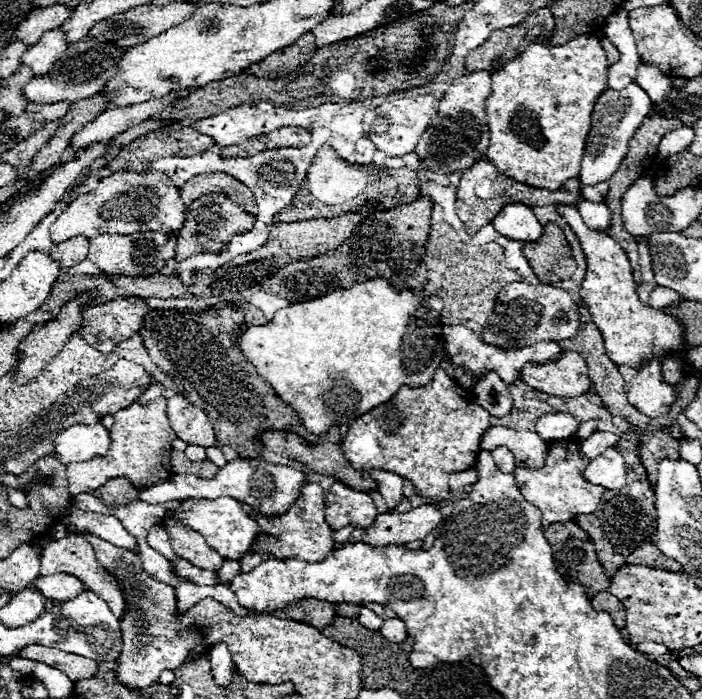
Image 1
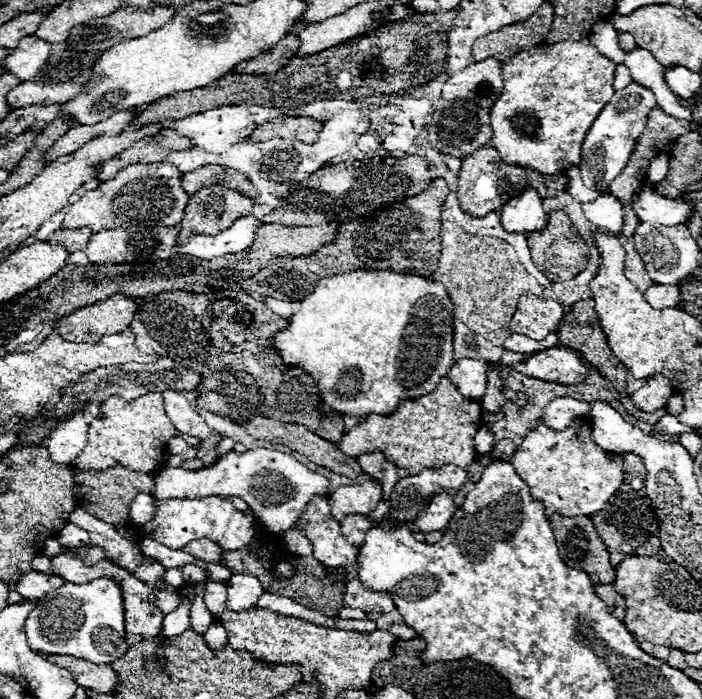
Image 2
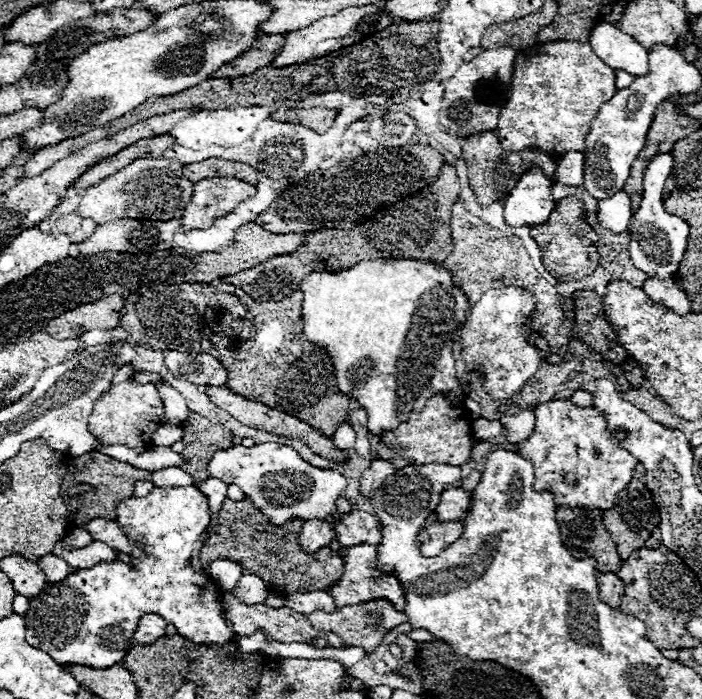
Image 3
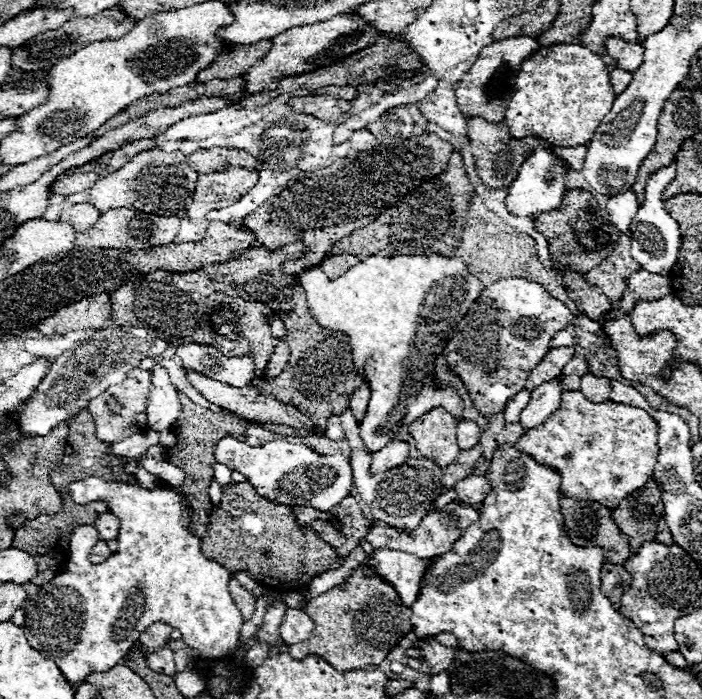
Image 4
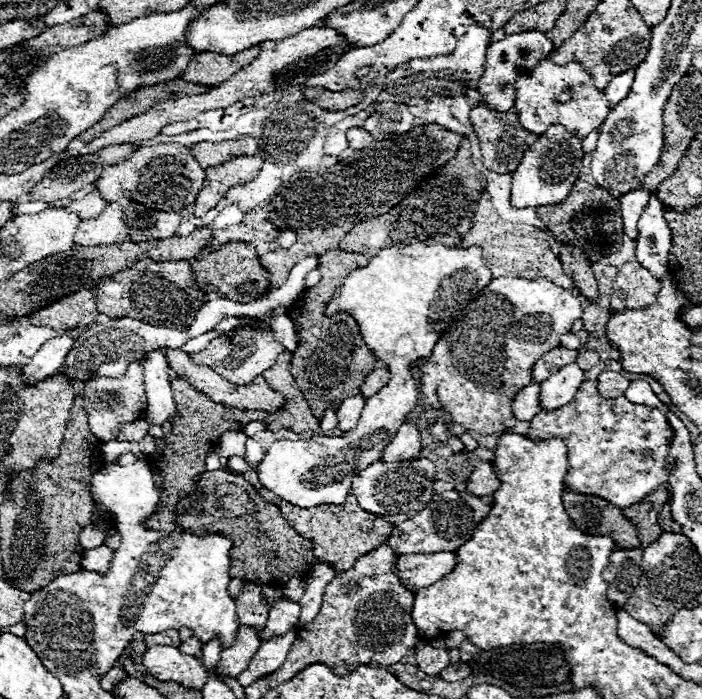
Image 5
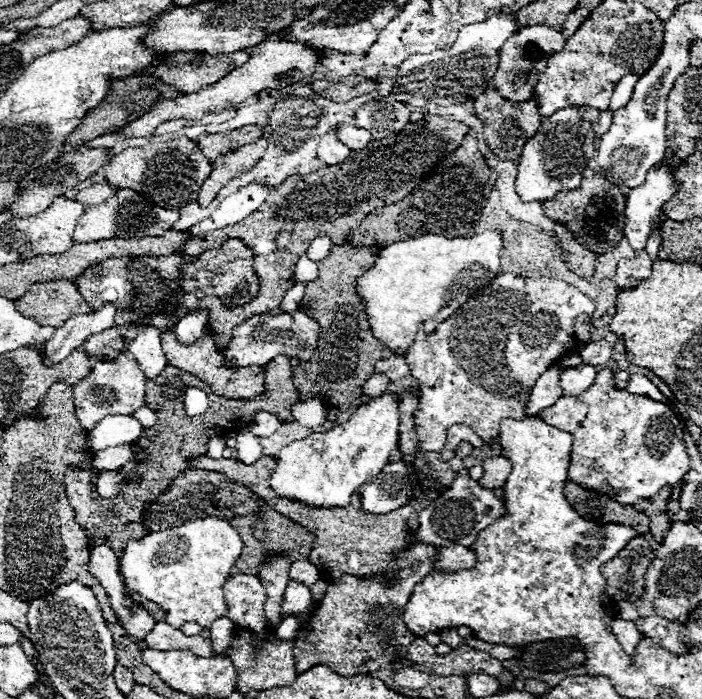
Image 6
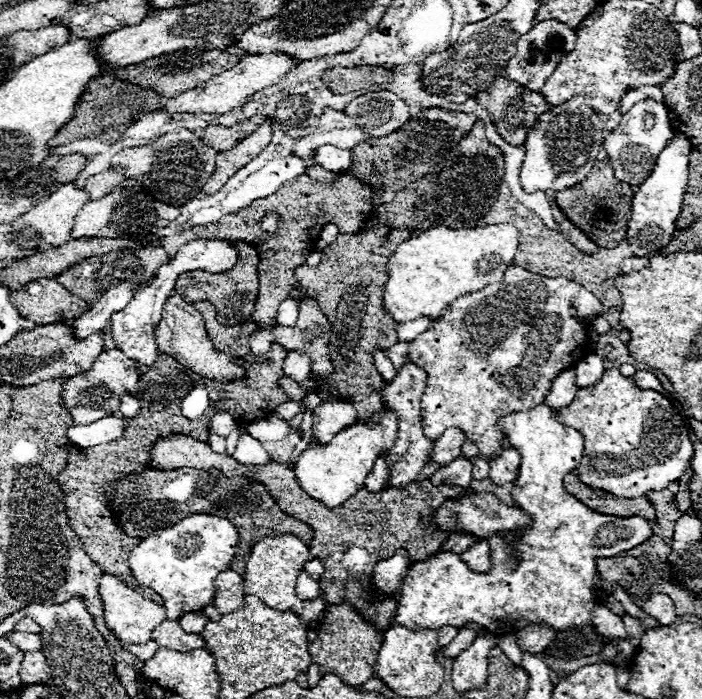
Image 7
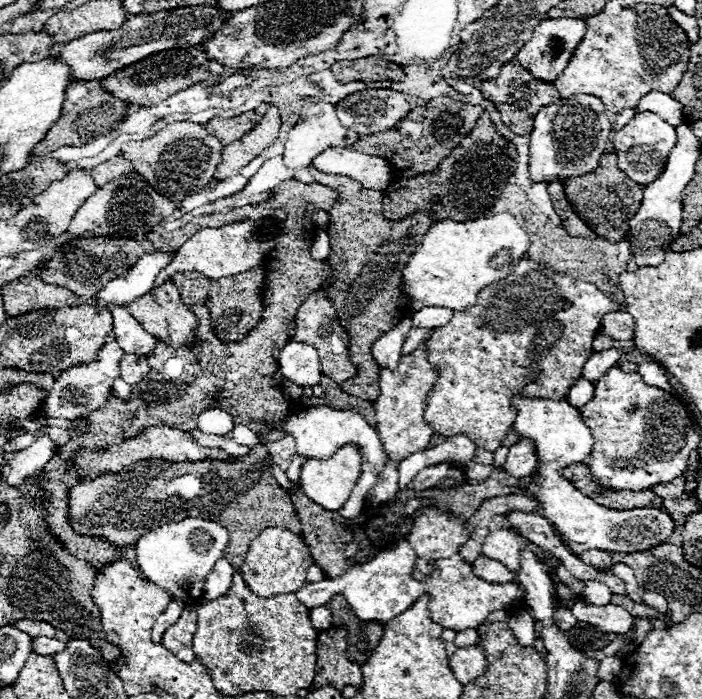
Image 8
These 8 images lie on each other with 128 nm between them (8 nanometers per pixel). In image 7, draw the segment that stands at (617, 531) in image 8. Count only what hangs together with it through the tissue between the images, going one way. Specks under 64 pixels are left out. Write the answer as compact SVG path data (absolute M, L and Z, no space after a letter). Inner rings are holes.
M538 404L536 408L530 408L526 412L512 412L500 420L500 426L504 428L504 434L508 436L510 444L516 446L516 450L522 456L520 472L514 482L512 496L516 504L524 512L528 512L534 520L532 530L526 530L522 538L518 540L518 546L522 550L520 552L522 562L518 566L510 564L506 542L500 536L488 540L490 550L492 550L492 562L494 562L494 568L488 574L478 574L472 570L446 570L446 562L444 562L446 552L438 552L424 560L411 562L408 552L400 548L396 556L388 560L380 560L374 566L374 574L370 580L384 596L398 594L396 622L404 624L406 628L412 628L412 630L416 628L438 630L442 626L462 628L468 622L476 622L482 628L488 628L488 632L502 636L502 634L514 634L528 624L540 624L540 622L552 624L552 628L556 630L566 630L566 628L574 628L582 624L592 626L590 622L592 608L600 604L594 592L594 576L596 576L594 558L616 556L624 552L626 548L636 548L654 534L654 522L648 522L642 516L622 518L622 516L600 514L584 506L576 496L570 496L564 490L564 484L562 484L564 474L572 472L572 468L576 468L582 460L584 436L576 428L568 428L560 424L554 408L546 404Z

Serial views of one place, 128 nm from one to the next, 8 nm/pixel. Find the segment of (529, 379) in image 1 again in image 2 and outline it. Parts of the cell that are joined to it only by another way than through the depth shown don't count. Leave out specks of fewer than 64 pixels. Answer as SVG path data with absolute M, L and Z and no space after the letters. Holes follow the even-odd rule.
M568 348L542 350L530 356L526 362L516 364L516 370L526 376L536 376L540 380L554 380L562 384L582 384L588 376L588 370L580 364L580 358Z

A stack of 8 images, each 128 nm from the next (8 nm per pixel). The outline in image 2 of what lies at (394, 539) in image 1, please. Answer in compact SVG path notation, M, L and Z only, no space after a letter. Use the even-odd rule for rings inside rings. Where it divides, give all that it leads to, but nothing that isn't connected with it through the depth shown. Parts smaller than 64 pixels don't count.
M444 492L436 494L432 502L424 508L420 518L414 524L410 524L410 528L414 532L424 532L424 534L432 530L444 530L450 524L456 510L458 506L450 494L444 494Z

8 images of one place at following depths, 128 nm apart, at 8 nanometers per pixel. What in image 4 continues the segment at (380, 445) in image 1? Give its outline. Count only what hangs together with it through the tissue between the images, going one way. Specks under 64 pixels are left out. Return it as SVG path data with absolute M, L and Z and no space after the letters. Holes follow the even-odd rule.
M436 406L410 424L410 436L422 456L432 458L440 468L446 468L460 452L456 442L456 418ZM332 416L332 420L328 420L324 436L330 438L330 440L342 440L344 438L344 430L342 430L342 424L340 424L338 416Z

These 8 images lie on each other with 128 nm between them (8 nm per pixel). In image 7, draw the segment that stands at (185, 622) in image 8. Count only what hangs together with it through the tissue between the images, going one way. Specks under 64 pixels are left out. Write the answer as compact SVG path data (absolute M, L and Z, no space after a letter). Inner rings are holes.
M164 620L162 624L156 626L152 632L152 640L158 642L162 648L170 648L176 652L190 652L194 648L202 648L202 638L200 634L194 632L184 632L178 620Z

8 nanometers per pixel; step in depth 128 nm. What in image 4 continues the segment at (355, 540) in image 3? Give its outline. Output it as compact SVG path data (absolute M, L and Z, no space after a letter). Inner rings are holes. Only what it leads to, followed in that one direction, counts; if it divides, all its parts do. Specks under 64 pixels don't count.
M450 502L441 511L431 510L422 518L422 522L413 530L404 530L397 532L394 528L386 528L386 526L378 526L374 524L370 534L368 534L368 542L374 548L388 548L388 550L398 550L420 556L420 558L434 558L440 554L450 552L452 544L460 538L460 534L464 534L464 530L478 520L478 510L472 504L464 504L464 502Z

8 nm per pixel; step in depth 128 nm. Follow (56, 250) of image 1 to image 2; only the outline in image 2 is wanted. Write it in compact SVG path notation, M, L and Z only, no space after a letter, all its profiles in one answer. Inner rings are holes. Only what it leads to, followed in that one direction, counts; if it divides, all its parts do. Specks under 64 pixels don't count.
M58 228L56 232L52 232L52 236L48 238L50 244L64 244L70 252L76 252L76 250L84 250L88 240L92 236L92 230L90 228Z

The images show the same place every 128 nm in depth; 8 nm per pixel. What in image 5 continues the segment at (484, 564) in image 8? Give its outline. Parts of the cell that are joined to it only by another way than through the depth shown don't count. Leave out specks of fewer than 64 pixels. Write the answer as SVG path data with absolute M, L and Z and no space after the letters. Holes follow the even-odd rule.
M436 552L436 554L404 554L398 560L398 572L416 594L420 588L434 584L448 572L456 568L456 552Z

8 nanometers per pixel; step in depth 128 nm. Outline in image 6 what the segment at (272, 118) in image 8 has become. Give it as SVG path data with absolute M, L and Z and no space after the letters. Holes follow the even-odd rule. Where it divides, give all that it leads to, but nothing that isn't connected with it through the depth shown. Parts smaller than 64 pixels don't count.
M258 138L256 142L246 144L244 148L238 148L238 150L232 150L232 152L226 152L226 154L218 156L212 162L212 174L208 176L208 180L200 188L198 204L208 206L216 198L216 194L220 192L220 188L224 184L228 184L240 172L250 170L264 156L266 144L268 144L266 138Z

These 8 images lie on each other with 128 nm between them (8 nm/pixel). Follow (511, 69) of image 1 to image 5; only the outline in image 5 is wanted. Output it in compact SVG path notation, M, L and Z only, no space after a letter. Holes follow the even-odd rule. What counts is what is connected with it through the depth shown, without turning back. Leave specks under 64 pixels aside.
M546 58L536 68L518 76L514 110L520 112L520 120L522 120L524 128L528 128L530 132L544 134L550 124L564 124L564 128L572 128L572 130L580 132L580 138L586 138L594 128L598 128L606 120L610 106L608 106L606 96L602 92L598 92L598 88L594 86L594 80L578 62L572 62L566 66L556 66L556 64L550 64L550 60ZM564 88L574 90L572 100L566 104L558 104L556 96Z

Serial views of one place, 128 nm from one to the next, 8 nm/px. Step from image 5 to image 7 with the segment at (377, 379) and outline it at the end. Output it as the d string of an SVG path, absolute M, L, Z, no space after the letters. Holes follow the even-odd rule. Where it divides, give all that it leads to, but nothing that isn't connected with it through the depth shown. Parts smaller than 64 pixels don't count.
M398 342L398 344L394 344L394 346L388 350L388 356L394 360L396 370L400 368L400 364L408 362L408 344L410 344L410 342Z

